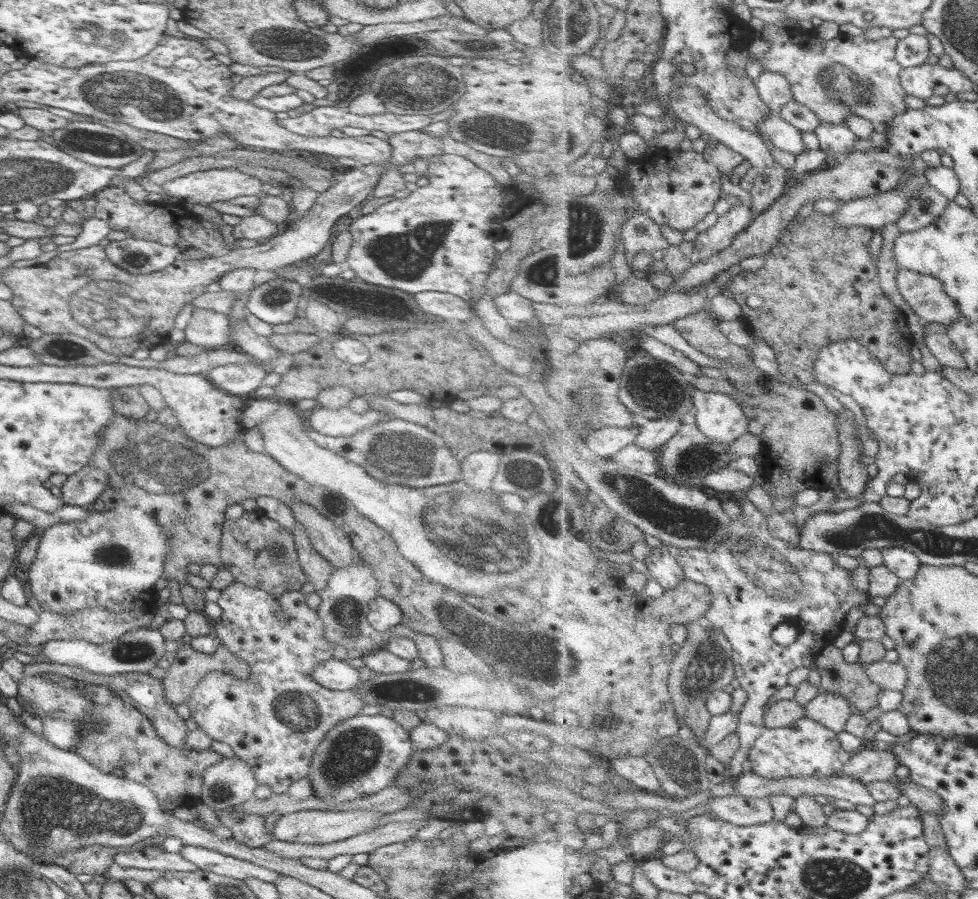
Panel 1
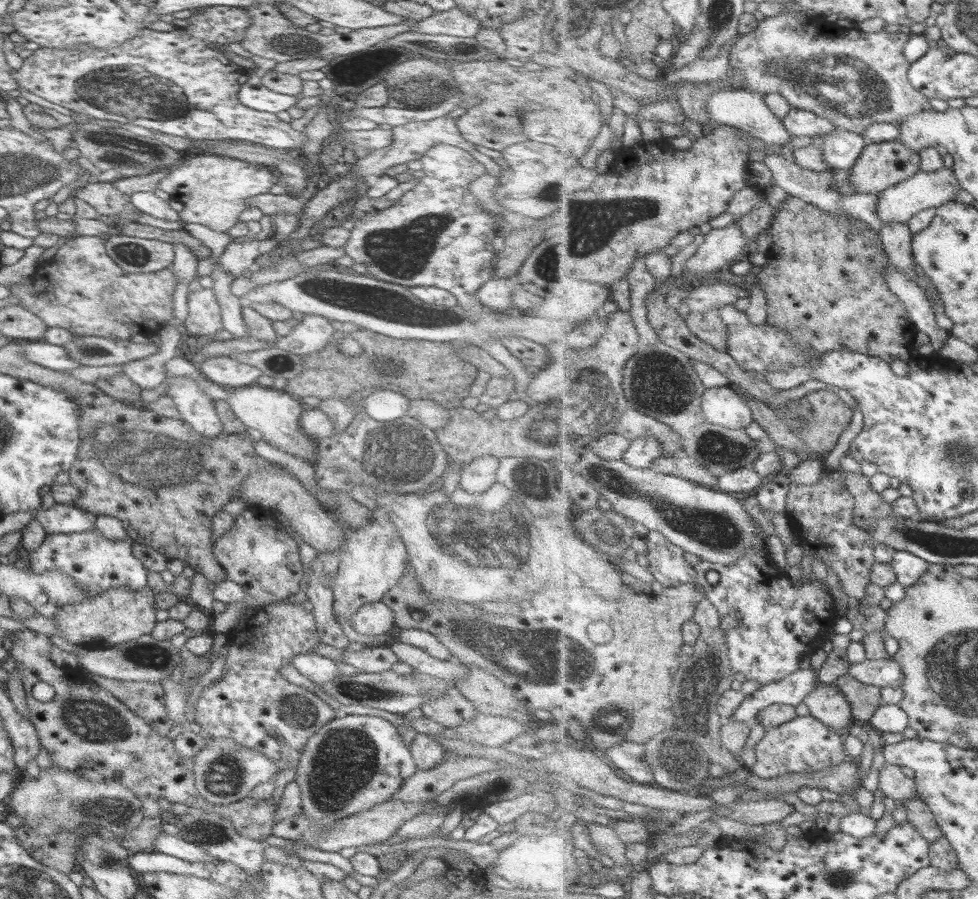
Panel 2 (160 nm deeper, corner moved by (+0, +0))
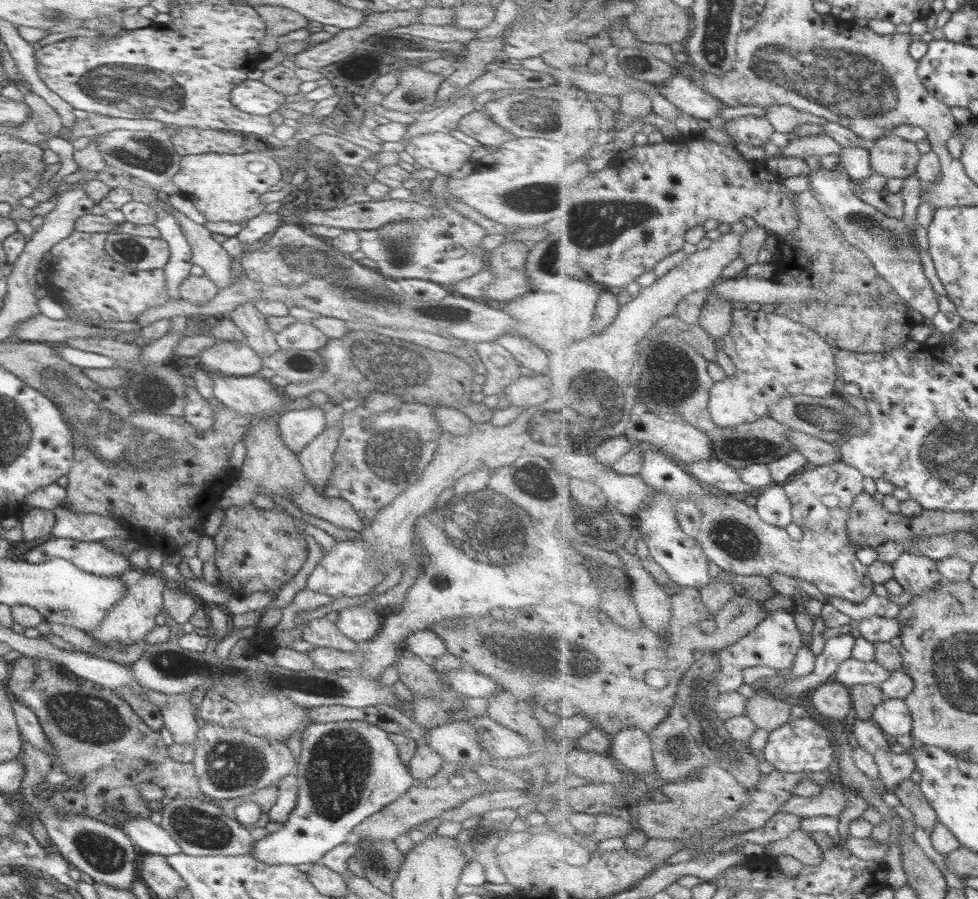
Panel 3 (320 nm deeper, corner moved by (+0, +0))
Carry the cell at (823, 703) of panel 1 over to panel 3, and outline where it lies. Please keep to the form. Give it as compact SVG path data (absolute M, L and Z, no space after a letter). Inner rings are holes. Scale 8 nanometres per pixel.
M834 679L821 684L809 700L822 715L830 719L846 722L853 717L850 687Z

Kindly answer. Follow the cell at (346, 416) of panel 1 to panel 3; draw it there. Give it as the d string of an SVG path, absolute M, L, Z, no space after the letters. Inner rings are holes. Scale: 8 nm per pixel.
M316 406L299 410L283 410L275 416L277 430L283 444L298 453L308 442L324 430L324 411Z

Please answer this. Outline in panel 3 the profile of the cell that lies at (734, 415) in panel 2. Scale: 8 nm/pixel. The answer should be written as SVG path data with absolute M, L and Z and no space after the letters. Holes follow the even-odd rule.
M736 306L733 326L721 339L721 347L737 371L734 377L717 381L710 391L708 407L719 426L739 426L770 416L771 407L788 394L827 398L835 392L838 376L835 350L811 327L777 312L747 310Z

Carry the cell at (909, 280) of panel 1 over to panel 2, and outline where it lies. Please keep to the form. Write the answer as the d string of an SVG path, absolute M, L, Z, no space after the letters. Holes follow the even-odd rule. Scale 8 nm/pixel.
M897 221L885 223L878 234L881 235L883 244L886 245L886 254L893 265L919 284L917 277L915 277L915 271L913 271L915 270L915 260L911 242L914 234L906 223Z

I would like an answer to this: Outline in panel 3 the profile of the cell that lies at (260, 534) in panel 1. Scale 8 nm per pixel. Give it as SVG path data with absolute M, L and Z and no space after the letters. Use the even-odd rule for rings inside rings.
M251 502L239 505L228 506L221 518L220 528L213 534L215 567L219 573L218 581L229 584L236 596L245 597L249 594L259 592L279 592L279 590L293 576L301 570L307 558L307 544L299 534L297 527L293 524L288 513L278 513L273 509L260 509Z

